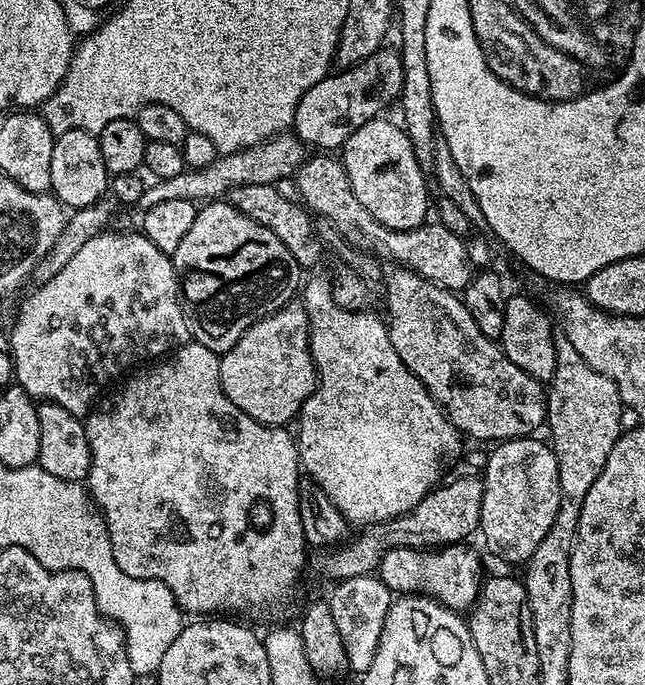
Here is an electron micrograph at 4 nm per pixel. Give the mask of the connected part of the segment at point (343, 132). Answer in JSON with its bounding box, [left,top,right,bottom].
[293,48,404,152]

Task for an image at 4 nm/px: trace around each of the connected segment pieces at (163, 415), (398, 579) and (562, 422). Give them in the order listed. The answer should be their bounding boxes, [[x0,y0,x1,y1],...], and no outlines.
[[84,342,306,614],[378,543,480,613],[532,334,626,574]]

